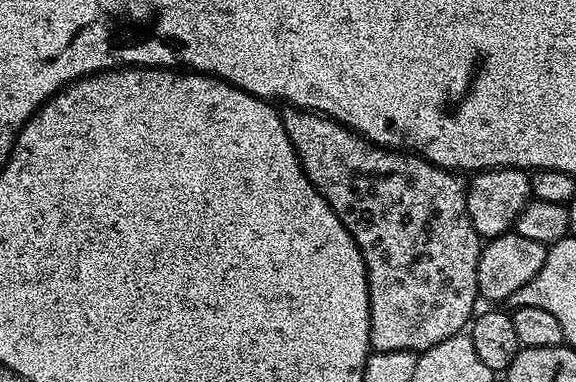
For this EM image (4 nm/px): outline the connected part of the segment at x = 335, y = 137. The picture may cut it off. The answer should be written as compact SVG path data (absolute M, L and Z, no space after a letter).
M288 109L282 115L284 128L298 153L298 161L306 173L306 177L322 193L322 197L334 209L338 221L346 225L350 237L358 245L358 249L364 258L366 273L368 274L368 292L370 293L370 341L372 351L410 351L419 353L438 345L438 341L446 341L446 337L454 337L461 334L469 326L474 312L477 310L480 286L478 285L478 261L480 260L480 248L482 240L470 221L470 213L466 209L466 193L468 184L463 174L455 171L447 171L444 167L434 165L426 161L423 155L414 155L403 149L389 149L379 147L377 143L371 143L363 139L356 131L335 123L326 115L318 115L315 111L301 111Z

